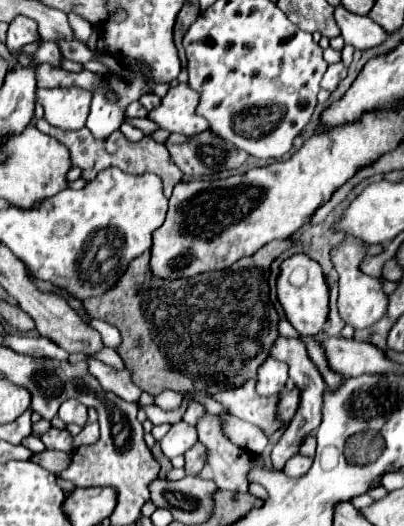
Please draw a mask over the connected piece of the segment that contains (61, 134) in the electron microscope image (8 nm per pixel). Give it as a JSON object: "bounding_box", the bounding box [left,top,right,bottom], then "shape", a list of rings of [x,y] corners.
{"bounding_box":[35,119,183,197],"shape":[[[39,119],[39,121],[35,123],[35,127],[37,127],[41,133],[57,139],[59,143],[63,143],[63,145],[69,149],[73,165],[83,169],[83,179],[89,179],[89,181],[91,181],[91,179],[97,177],[99,171],[103,171],[103,169],[107,169],[107,167],[119,167],[123,173],[129,173],[129,175],[155,173],[155,175],[159,175],[161,181],[163,181],[163,193],[165,193],[165,197],[171,197],[173,187],[183,181],[183,173],[181,173],[181,171],[177,169],[177,165],[171,161],[171,155],[169,155],[167,147],[161,145],[161,143],[157,143],[157,141],[151,139],[151,137],[143,137],[141,141],[131,143],[129,139],[123,137],[121,131],[115,131],[113,135],[109,135],[107,139],[101,141],[101,139],[95,139],[95,137],[89,133],[87,127],[83,127],[83,129],[79,129],[79,131],[61,131],[61,129],[49,125],[45,119]]]}

